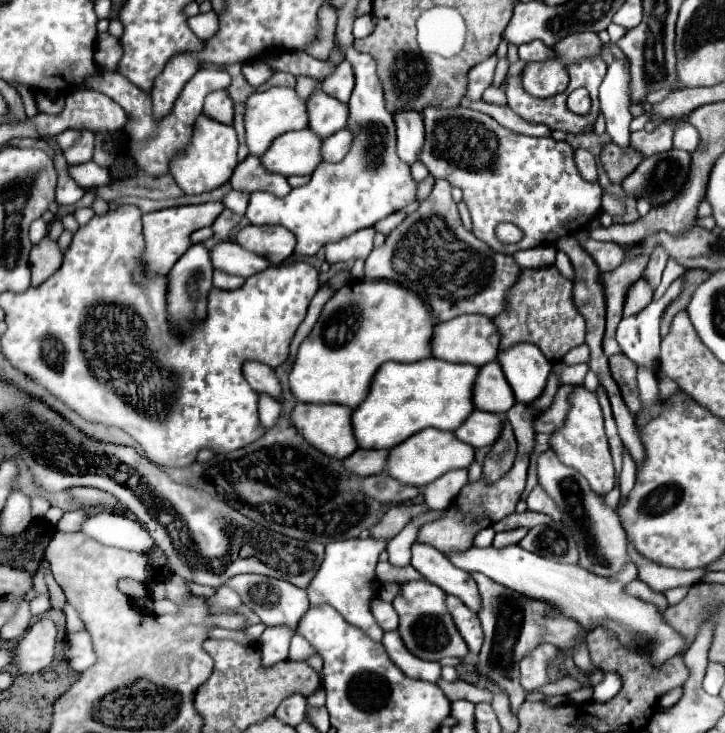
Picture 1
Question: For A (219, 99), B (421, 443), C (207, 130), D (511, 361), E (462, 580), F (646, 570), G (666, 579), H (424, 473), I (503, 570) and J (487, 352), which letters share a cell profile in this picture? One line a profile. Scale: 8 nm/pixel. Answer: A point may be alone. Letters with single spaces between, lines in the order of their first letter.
A
B H
C
D
E
F G
I
J

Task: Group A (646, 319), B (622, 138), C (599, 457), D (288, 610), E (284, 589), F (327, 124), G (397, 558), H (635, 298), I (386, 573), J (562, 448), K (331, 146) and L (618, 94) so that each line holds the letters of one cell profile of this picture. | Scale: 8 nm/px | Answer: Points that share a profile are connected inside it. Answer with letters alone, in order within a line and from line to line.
A
B L
C J
D E
F
G
H
I
K

